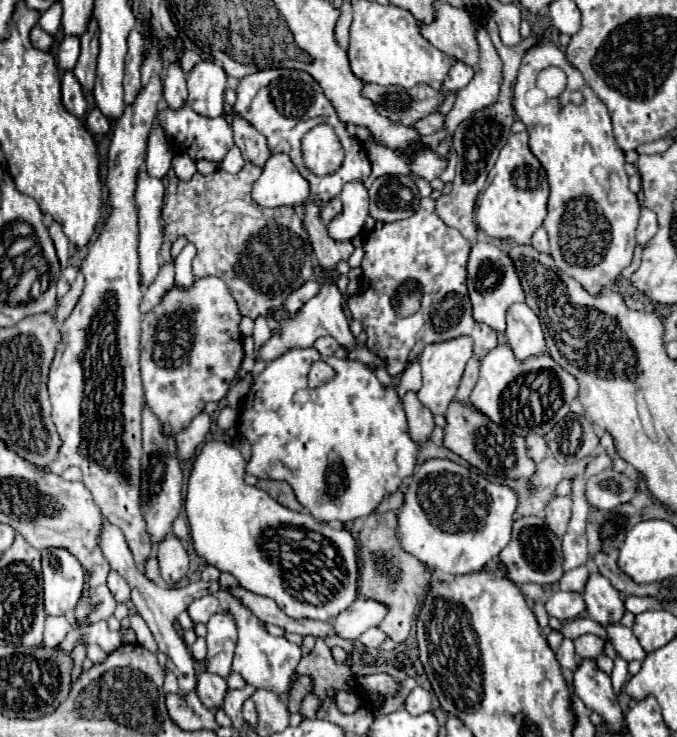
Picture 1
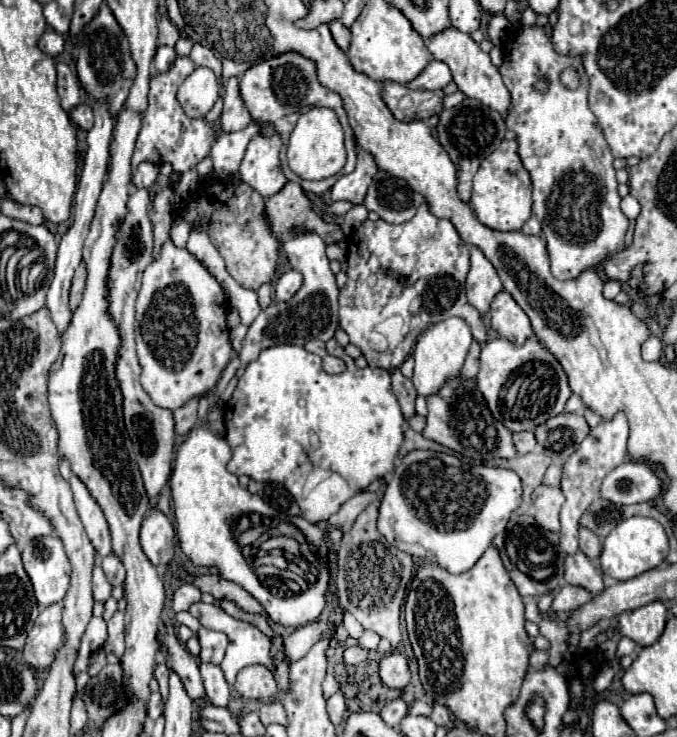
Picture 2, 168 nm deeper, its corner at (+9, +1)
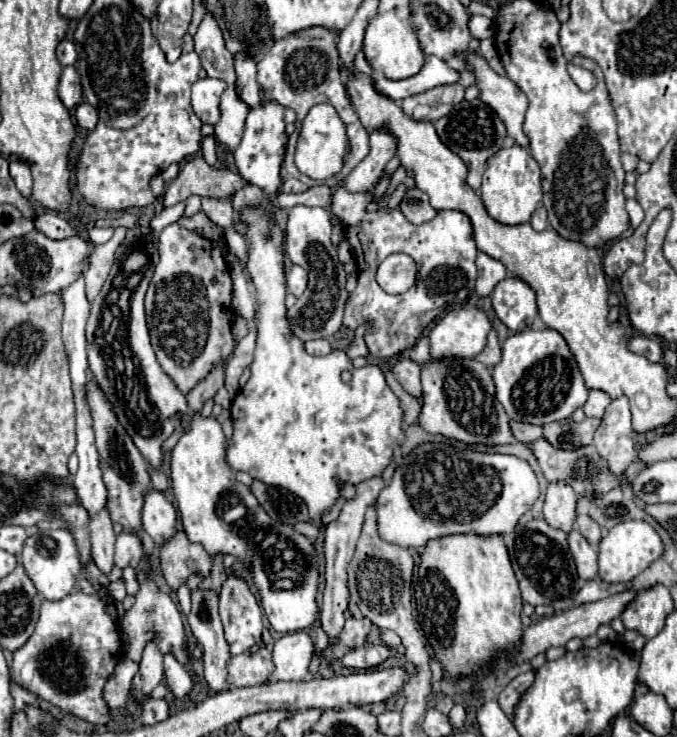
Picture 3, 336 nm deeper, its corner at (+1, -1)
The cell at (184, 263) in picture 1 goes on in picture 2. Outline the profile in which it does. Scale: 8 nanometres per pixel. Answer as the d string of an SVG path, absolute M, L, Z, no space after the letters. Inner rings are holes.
M179 219L173 223L171 227L171 239L177 247L185 247L187 243L187 237L189 237L189 231L191 231L191 223L185 221L185 219Z

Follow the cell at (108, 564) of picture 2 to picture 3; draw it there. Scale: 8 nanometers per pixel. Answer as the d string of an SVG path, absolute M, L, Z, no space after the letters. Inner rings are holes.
M123 531L115 543L115 565L121 569L125 569L125 567L137 569L141 563L141 555L143 555L141 539L133 533Z

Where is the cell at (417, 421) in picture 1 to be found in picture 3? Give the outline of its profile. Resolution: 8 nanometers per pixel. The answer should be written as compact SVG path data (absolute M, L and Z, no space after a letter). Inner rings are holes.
M401 357L393 365L393 373L395 373L395 379L401 383L401 387L409 395L413 395L415 399L419 399L423 395L423 391L421 391L421 379L419 379L421 367L415 361L411 361L409 357Z

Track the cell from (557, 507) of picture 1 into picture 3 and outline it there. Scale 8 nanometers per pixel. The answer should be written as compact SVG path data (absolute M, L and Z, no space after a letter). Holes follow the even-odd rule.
M565 481L551 483L543 505L545 521L551 527L569 533L575 521L575 503L577 503L577 495Z

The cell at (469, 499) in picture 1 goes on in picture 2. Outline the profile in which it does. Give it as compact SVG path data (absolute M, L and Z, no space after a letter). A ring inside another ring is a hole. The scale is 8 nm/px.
M411 451L397 461L393 477L379 501L377 529L397 549L421 561L439 563L451 573L463 573L477 563L493 537L505 531L511 511L521 505L521 493L521 479L511 469L469 465L455 455L441 451Z

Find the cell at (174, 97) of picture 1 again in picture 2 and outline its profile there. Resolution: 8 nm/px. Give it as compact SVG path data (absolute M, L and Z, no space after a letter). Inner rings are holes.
M159 45L157 53L153 57L153 69L157 73L163 73L163 71L167 71L171 67L173 61L175 61L175 49L167 47L167 45Z

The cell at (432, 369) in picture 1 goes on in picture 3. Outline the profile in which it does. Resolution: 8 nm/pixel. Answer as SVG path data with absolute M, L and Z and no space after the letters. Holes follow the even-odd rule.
M457 307L449 311L429 333L431 361L443 357L475 359L487 341L491 323L487 315L475 307Z

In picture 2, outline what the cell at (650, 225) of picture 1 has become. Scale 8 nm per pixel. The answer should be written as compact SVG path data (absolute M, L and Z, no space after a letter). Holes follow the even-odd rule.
M631 195L623 197L623 199L621 199L621 211L625 213L627 219L635 219L635 217L639 215L639 201L633 199Z

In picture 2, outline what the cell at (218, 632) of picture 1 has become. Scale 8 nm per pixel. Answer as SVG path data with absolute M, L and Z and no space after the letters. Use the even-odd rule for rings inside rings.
M205 627L199 629L197 633L199 641L201 641L201 659L209 661L209 663L221 663L225 649L227 649L227 635L219 633L219 631L207 631Z

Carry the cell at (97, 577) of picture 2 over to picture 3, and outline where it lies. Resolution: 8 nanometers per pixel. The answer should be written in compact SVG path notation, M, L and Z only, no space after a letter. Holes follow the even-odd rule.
M101 511L91 519L91 545L93 545L93 561L101 573L111 573L113 569L113 547L115 547L115 533L113 521L109 519L109 511Z

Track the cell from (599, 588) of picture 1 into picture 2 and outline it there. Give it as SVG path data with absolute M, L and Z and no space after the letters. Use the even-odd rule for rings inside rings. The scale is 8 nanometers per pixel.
M577 551L565 557L565 581L571 585L585 587L593 595L605 589L599 567L583 551Z

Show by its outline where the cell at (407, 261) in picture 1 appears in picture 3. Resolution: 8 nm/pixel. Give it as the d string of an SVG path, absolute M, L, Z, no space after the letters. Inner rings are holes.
M339 187L331 199L331 211L333 211L333 215L337 215L341 219L343 227L345 227L345 235L353 247L353 257L355 257L355 263L359 269L359 283L357 283L357 289L353 293L349 293L343 325L351 331L355 331L359 325L367 325L365 343L369 347L369 353L373 357L391 359L391 357L397 357L403 351L411 349L419 341L423 329L431 321L435 321L443 311L449 311L457 305L469 301L469 297L475 291L475 279L477 279L477 267L475 267L477 247L473 241L471 221L461 211L439 211L435 215L435 219L431 219L423 225L413 225L403 217L403 213L399 209L395 209L393 213L387 213L385 209L367 213L365 207L369 205L369 195L371 193L349 193L343 187ZM391 253L405 253L405 255L413 257L417 263L417 281L409 291L405 291L401 295L385 293L375 281L379 263Z

